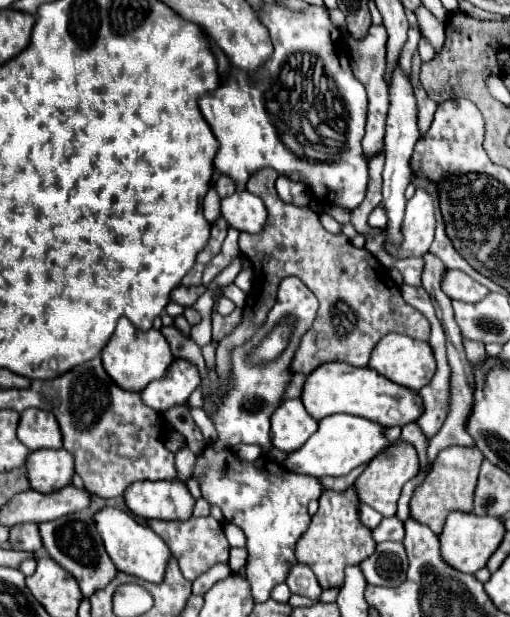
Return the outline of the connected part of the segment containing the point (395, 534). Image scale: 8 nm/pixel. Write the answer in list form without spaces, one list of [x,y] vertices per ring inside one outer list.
[[[383,518],[381,524],[371,534],[375,542],[385,542],[385,540],[401,542],[405,536],[405,528],[403,522],[399,522],[399,518]]]

